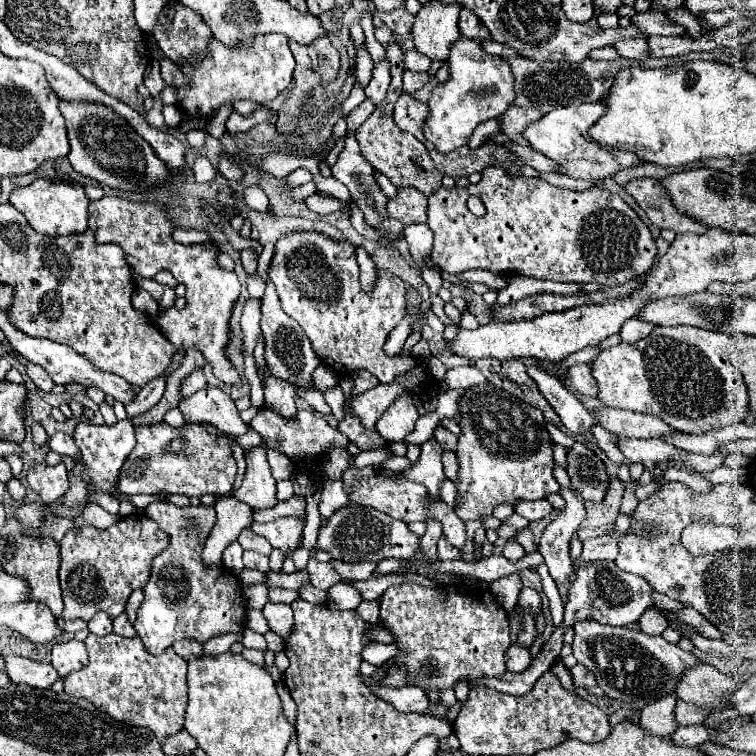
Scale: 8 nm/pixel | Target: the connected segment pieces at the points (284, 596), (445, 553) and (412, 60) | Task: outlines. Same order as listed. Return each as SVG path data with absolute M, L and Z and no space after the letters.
M282 588L268 590L268 600L270 602L291 604L296 599L298 599L296 590L282 590Z
M440 536L440 540L438 540L438 556L440 556L440 560L458 560L460 550L452 548L452 544L448 544L448 540L444 540L444 536Z
M414 50L404 52L404 70L410 72L426 72L430 68L430 60L426 60L422 54L416 54Z

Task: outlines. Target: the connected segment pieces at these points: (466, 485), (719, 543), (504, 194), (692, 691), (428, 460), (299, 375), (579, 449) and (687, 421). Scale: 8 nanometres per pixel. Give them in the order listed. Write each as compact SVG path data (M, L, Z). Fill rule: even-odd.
M484 382L464 390L458 416L462 434L456 448L460 468L454 510L464 522L490 516L498 504L516 506L520 500L540 500L560 490L554 478L552 440L538 408L496 388L492 382Z
M694 520L682 532L682 544L690 554L712 554L718 550L732 548L736 532L728 526Z
M498 166L484 168L482 170L482 180L476 186L472 186L472 184L468 188L444 188L442 186L432 196L428 196L428 226L434 232L432 262L436 266L440 266L440 270L444 270L448 274L460 274L460 272L466 272L466 270L472 270L472 268L482 268L482 270L490 270L490 272L496 272L496 274L502 274L502 276L520 274L520 276L534 276L534 278L554 280L554 282L596 282L596 284L602 284L606 288L612 288L612 286L626 284L628 280L646 274L652 268L654 258L658 254L656 242L654 242L648 226L636 216L636 212L618 194L612 194L612 192L602 190L602 188L590 188L590 190L582 190L582 192L574 192L574 190L566 190L566 188L556 188L556 186L552 186L552 184L540 180L540 178L510 176L504 168L498 168ZM470 194L478 196L484 202L484 206L486 206L486 214L484 216L478 218L478 216L474 216L468 210L466 200L468 200Z
M702 662L696 668L688 668L688 672L680 676L676 694L680 700L692 702L698 708L714 708L714 704L720 704L724 696L736 688L738 684L732 676L726 676L714 666Z
M426 440L422 444L422 454L416 466L404 470L406 478L426 486L428 500L440 500L440 484L446 480L440 454L442 454L442 446L436 440Z
M272 282L266 284L266 294L262 298L262 320L260 320L260 328L264 334L264 342L266 342L266 364L270 368L270 374L274 378L286 380L290 384L294 384L296 388L312 388L312 374L314 370L322 364L320 358L316 358L316 352L312 350L312 344L308 340L308 336L304 336L304 330L300 328L300 324L296 324L296 320L292 320L280 306L276 288Z
M574 442L568 450L568 476L576 492L586 500L600 502L608 488L604 462L582 442Z
M668 326L654 328L638 344L618 344L614 348L602 350L590 366L592 376L598 382L598 400L604 406L658 416L670 428L680 432L704 434L708 430L716 430L732 422L742 422L744 416L750 412L750 400L744 376L740 376L740 370L730 360L734 352L732 342L734 338L728 334L718 334L692 326Z

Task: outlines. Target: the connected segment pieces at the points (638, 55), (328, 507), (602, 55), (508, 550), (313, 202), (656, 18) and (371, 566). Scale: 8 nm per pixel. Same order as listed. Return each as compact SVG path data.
M636 38L636 40L622 40L618 44L612 44L622 58L628 58L628 60L638 60L638 62L644 62L650 58L650 52L648 52L648 44L646 40L642 38Z
M328 480L324 484L324 492L322 492L322 498L320 498L320 504L318 504L320 516L328 518L332 512L342 508L342 504L346 506L348 502L350 500L348 500L348 494L344 494L342 482L340 480Z
M605 46L604 48L599 48L596 50L593 50L590 54L589 57L593 60L615 60L619 59L620 56L617 53L617 51L610 47L610 46Z
M508 540L508 544L504 546L504 556L506 556L510 562L518 562L518 560L524 556L524 548L522 548L516 540Z
M312 194L306 198L307 207L319 214L328 214L328 212L336 212L346 207L345 203L336 198L326 198L320 194Z
M656 10L638 12L632 18L632 24L636 24L648 36L684 36L686 34L684 26L672 22L664 12L656 12Z
M332 560L336 572L340 572L348 580L368 580L376 572L376 562L356 562L356 564L342 564Z

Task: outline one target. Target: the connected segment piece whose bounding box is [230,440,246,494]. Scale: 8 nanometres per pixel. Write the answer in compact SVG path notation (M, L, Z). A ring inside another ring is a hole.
M235 440L232 441L230 448L232 448L232 453L238 466L237 470L238 473L236 475L236 480L232 487L232 494L234 494L234 492L236 492L238 488L240 488L242 480L244 479L244 474L246 471L246 462L244 458L243 449L237 444Z

